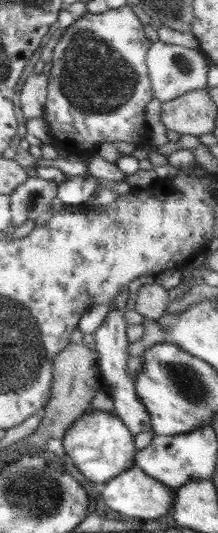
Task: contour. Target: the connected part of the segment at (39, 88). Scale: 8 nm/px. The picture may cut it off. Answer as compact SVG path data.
M44 73L31 75L27 80L19 98L21 99L21 109L25 119L36 119L43 115L43 107L47 101L48 76Z

